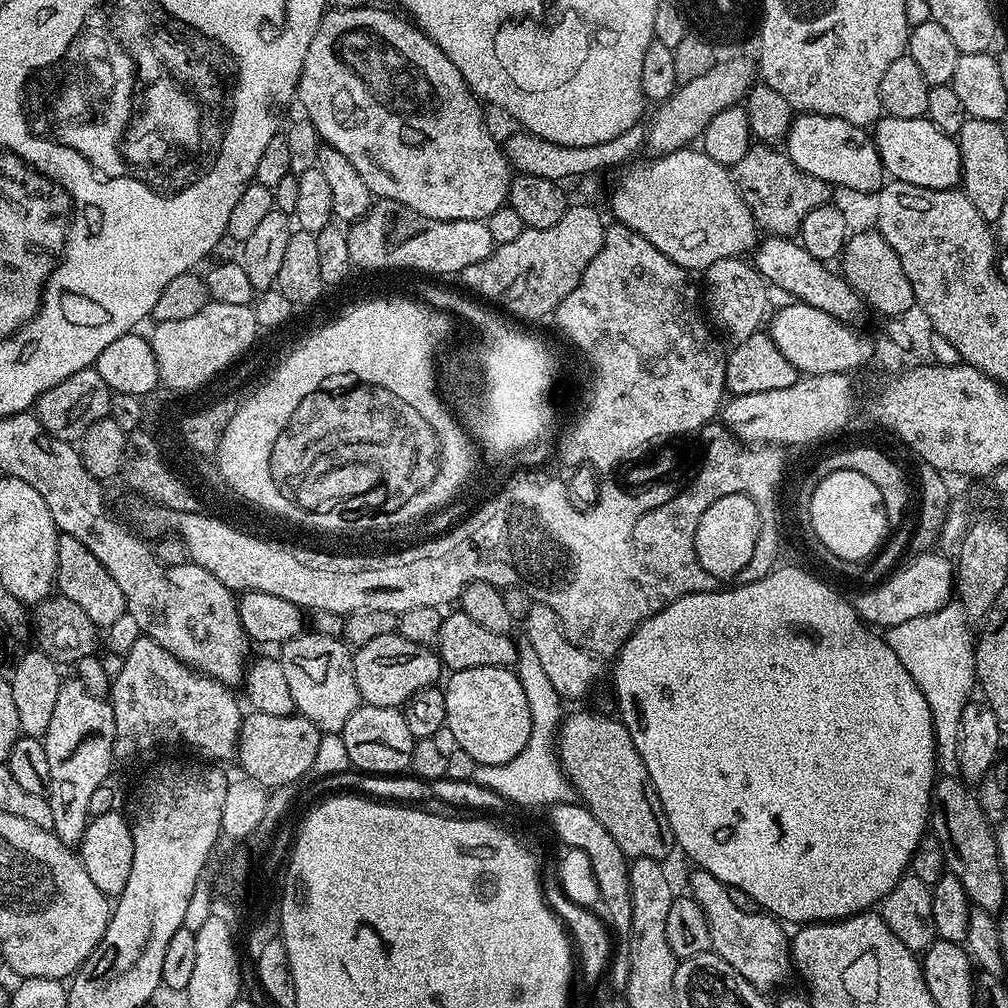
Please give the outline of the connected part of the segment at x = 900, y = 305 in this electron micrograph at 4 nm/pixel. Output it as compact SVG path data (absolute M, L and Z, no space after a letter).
M875 230L869 232L853 231L842 253L842 275L848 284L859 294L861 301L872 308L877 308L885 318L900 318L916 304L914 290L910 286L910 278L906 278L906 270L902 270L902 262L898 262L898 254L894 254L894 246L882 238Z

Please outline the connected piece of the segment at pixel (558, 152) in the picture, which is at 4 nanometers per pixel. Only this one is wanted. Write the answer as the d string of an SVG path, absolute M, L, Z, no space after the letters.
M636 125L623 131L616 138L608 142L596 143L594 146L568 147L533 136L522 130L516 131L507 142L504 142L505 156L513 169L519 173L534 174L535 177L544 177L557 182L564 181L568 176L585 176L599 173L598 170L616 166L630 159L646 142L646 130L643 125Z

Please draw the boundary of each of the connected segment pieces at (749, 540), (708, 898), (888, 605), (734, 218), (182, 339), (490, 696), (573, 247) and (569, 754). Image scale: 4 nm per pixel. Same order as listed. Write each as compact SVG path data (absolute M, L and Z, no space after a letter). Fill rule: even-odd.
M729 491L724 496L715 497L711 506L701 511L701 516L696 520L695 525L695 556L698 558L699 564L717 581L726 582L724 580L728 578L739 577L742 569L749 564L760 539L762 511L751 495Z
M696 870L692 876L692 889L690 895L692 899L698 902L698 906L702 906L702 910L706 914L706 922L710 926L710 938L712 939L711 951L717 956L722 957L730 966L734 966L734 970L738 970L738 974L742 974L742 978L746 978L746 982L750 982L759 992L765 994L771 993L771 988L776 988L788 976L788 971L793 971L794 965L790 955L790 936L784 933L781 921L765 914L763 911L756 913L746 913L738 910L734 906L728 893L729 885L723 884L718 878L714 878L714 874L703 870Z
M931 550L913 555L912 561L908 560L887 578L869 587L869 592L862 593L858 598L855 597L854 607L861 620L869 626L879 626L887 630L904 620L909 620L912 616L934 614L949 603L954 596L954 564L951 559L947 560L937 552Z
M695 147L680 148L677 152L668 152L664 156L657 156L649 159L649 164L640 164L637 168L632 168L620 180L620 185L612 192L612 212L617 221L625 224L630 230L637 232L642 238L646 238L646 242L650 242L658 250L662 250L662 254L666 254L668 260L672 260L678 266L689 270L705 270L712 263L718 262L719 259L730 259L732 257L743 257L748 252L751 253L758 243L758 229L756 219L752 216L752 211L746 206L746 202L740 196L740 192L736 189L736 182L732 179L732 173L725 165L714 162L714 158L707 156L704 151L697 150Z
M210 302L198 314L190 314L190 318L182 318L178 322L162 322L153 327L150 343L154 350L154 358L158 362L160 371L160 384L163 387L177 388L180 392L192 392L195 388L200 388L203 384L207 385L211 381L212 372L218 376L233 363L239 361L242 351L239 347L243 346L248 340L252 339L253 322L252 316L244 310L242 306L230 306L229 304L218 304ZM210 344L221 344L216 351L209 352Z
M511 667L502 668L461 668L453 671L452 676L444 688L446 698L446 732L452 735L455 747L466 750L470 758L476 760L477 765L505 764L526 746L532 729L530 718L530 702L526 702L526 690L522 690L522 682L518 682L515 671Z
M590 205L565 207L562 218L554 226L546 226L546 230L525 228L514 242L497 244L485 260L466 266L462 273L463 287L485 301L500 300L499 307L517 321L551 317L562 298L580 284L594 254L604 247L605 227L605 221L600 221Z
M576 712L561 723L558 733L558 755L564 775L568 777L573 789L585 808L589 808L610 830L610 838L618 842L618 846L625 856L632 860L650 858L661 862L667 861L668 851L674 848L674 840L666 831L666 821L658 807L655 795L650 794L648 771L626 730L626 726L619 720L608 716L599 716L596 712Z

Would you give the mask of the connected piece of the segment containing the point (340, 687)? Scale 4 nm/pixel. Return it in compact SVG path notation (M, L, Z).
M313 630L305 631L279 645L278 659L282 662L282 670L286 673L286 683L290 685L290 694L294 697L296 712L305 716L310 722L314 722L321 733L343 733L350 714L354 714L354 710L362 703L358 682L354 678L352 658L353 653L343 639L324 636Z

